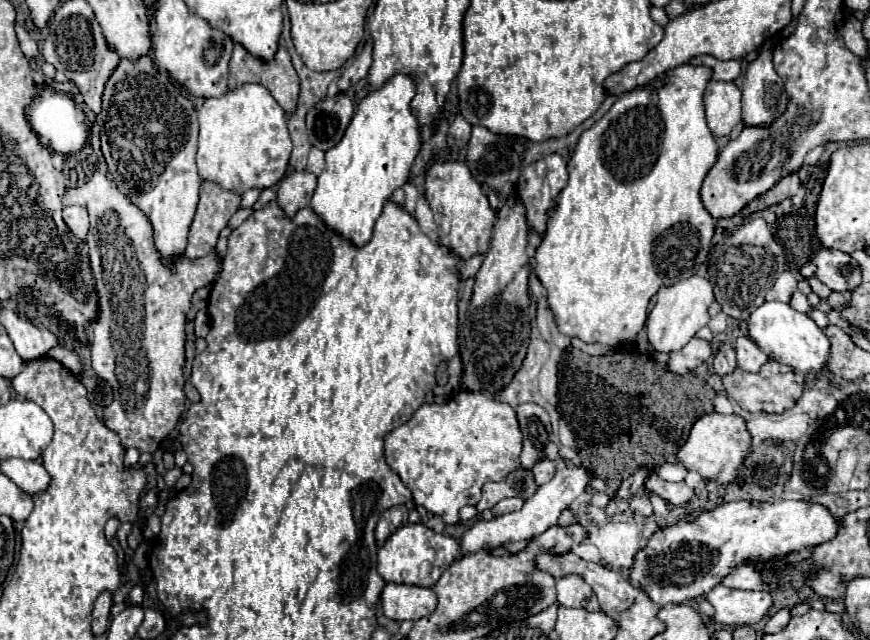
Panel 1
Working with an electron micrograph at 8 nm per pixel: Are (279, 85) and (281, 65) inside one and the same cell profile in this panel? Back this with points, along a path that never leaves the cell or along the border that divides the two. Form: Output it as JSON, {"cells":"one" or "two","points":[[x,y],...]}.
{"cells":"one","points":[[280,75]]}

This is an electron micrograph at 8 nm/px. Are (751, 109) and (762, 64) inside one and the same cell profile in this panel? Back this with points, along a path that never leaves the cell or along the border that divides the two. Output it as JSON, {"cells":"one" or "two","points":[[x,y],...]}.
{"cells":"one","points":[[754,86]]}

